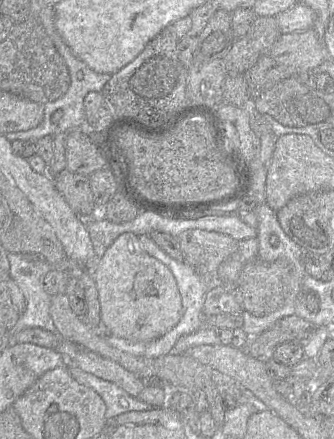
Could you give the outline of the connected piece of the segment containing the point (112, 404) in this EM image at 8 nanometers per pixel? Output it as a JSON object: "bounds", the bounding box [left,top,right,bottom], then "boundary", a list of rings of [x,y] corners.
{"bounds":[68,368,154,419],"boundary":[[[68,368],[70,375],[79,383],[88,388],[93,389],[104,401],[106,405],[105,417],[106,419],[114,418],[122,413],[130,412],[130,411],[146,411],[154,406],[151,406],[141,400],[138,397],[133,397],[129,393],[127,393],[124,389],[117,386],[116,384],[101,379],[91,373],[85,372],[79,368]]]}

